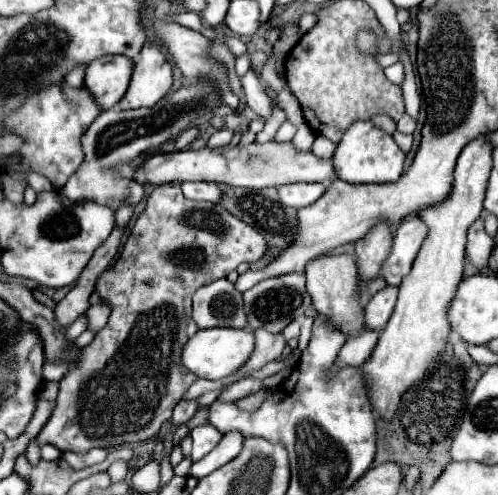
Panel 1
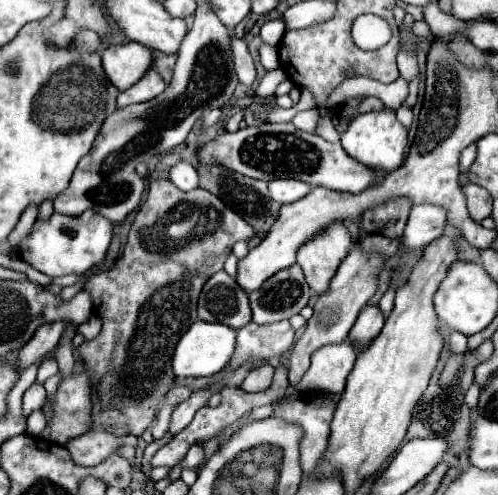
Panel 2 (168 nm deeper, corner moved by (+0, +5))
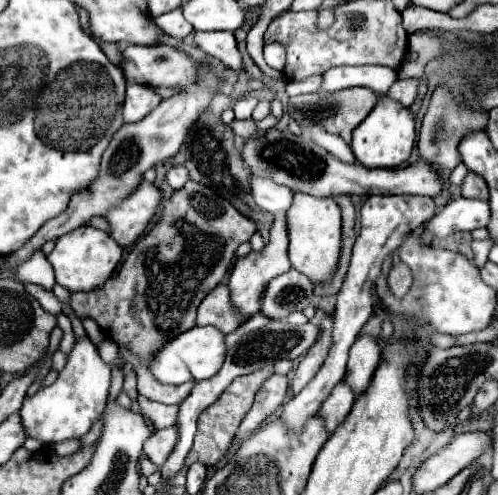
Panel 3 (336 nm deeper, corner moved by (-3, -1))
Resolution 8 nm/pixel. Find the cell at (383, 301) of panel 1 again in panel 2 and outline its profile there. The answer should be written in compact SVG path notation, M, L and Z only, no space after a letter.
M365 306L361 310L355 326L351 328L349 338L351 340L357 340L361 344L361 350L363 350L363 346L381 332L383 324L385 324L385 316L379 310L379 306Z

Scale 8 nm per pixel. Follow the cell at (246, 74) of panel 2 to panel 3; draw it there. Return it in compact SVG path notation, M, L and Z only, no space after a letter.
M196 32L194 42L206 54L218 58L232 70L242 70L242 56L236 48L236 38L232 32Z

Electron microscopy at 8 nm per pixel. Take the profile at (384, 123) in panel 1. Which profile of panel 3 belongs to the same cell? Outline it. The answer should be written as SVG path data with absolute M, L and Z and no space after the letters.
M344 88L328 94L300 94L290 98L288 112L300 126L322 126L330 134L338 134L346 144L352 142L354 128L370 114L374 104L378 102L378 94L370 88Z

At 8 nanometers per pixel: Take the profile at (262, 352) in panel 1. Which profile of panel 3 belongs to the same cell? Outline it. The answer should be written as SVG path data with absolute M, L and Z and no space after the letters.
M174 426L156 430L154 438L150 438L150 442L146 442L146 446L144 446L146 458L150 462L154 462L156 466L162 466L166 462L166 458L170 456L170 450L176 442L176 436L178 436L178 430L174 430Z

